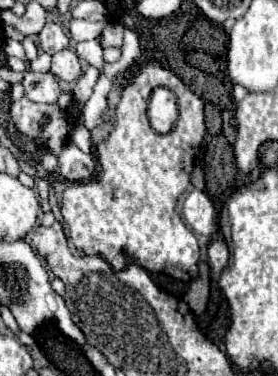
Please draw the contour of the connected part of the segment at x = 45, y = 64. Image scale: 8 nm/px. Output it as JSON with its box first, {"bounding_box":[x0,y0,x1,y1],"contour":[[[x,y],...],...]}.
{"bounding_box":[30,52,51,73],"contour":[[[43,52],[30,63],[30,69],[35,72],[46,73],[50,71],[51,67],[51,56]]]}

